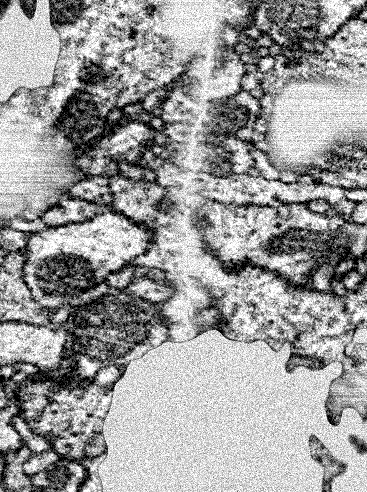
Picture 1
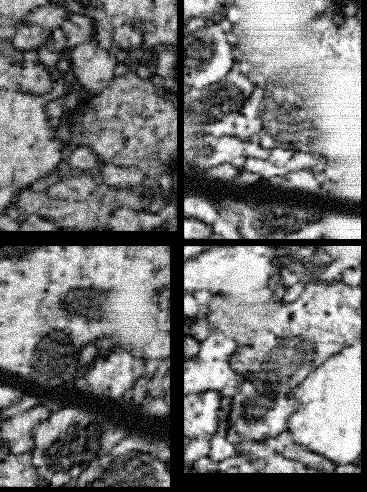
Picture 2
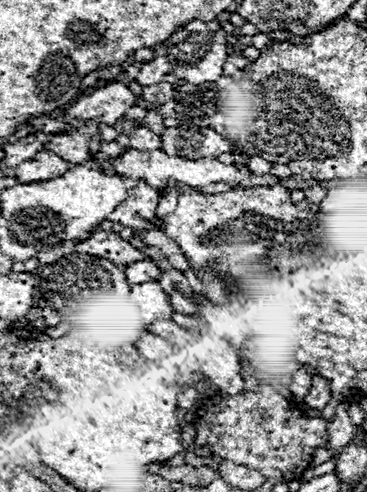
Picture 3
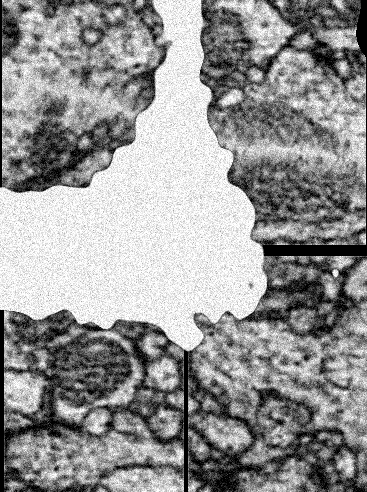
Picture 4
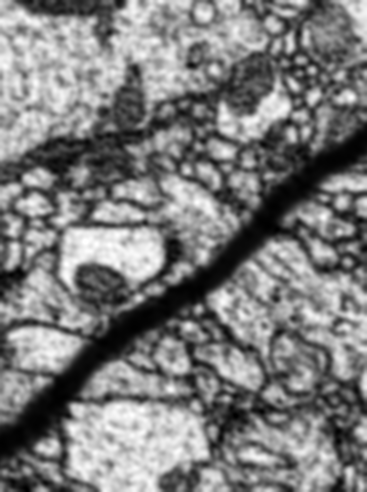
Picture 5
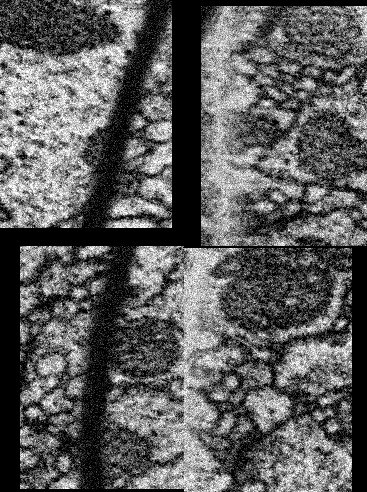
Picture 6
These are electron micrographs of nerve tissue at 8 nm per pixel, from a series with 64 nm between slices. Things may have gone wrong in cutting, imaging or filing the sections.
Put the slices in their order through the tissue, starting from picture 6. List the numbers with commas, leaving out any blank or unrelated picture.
6, 2, 3, 1, 4, 5

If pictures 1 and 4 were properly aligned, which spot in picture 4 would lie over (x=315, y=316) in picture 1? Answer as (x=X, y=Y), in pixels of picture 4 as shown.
(x=297, y=365)

